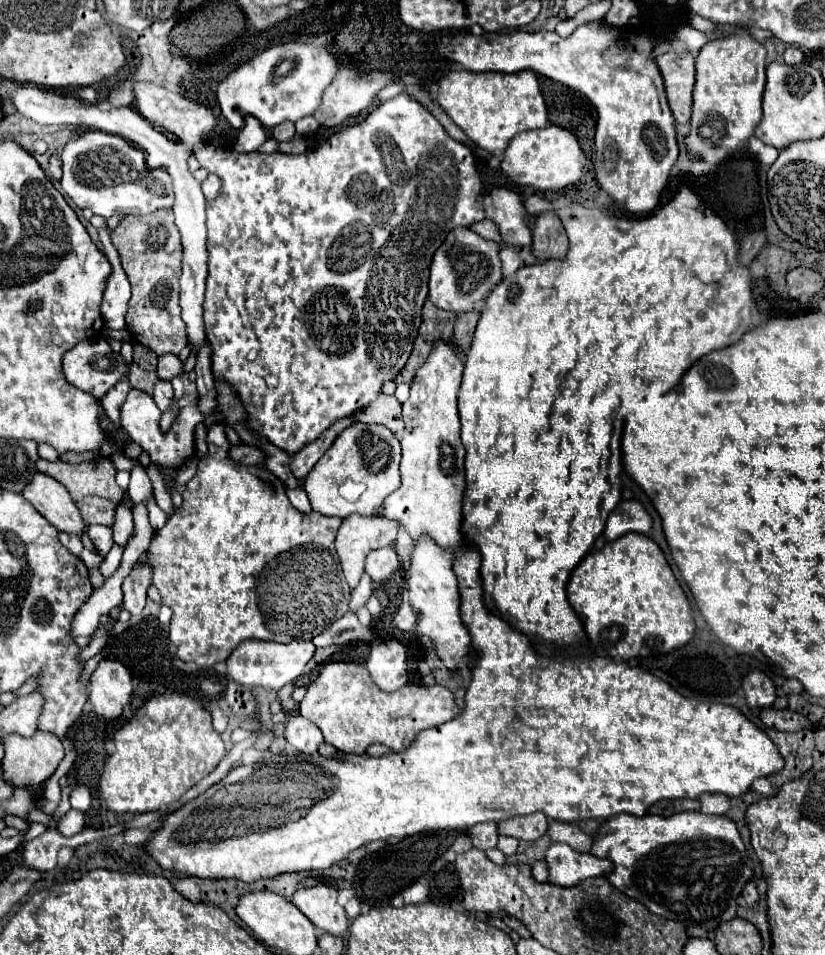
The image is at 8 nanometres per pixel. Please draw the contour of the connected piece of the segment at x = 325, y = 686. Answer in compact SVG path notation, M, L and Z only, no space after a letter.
M345 662L325 664L299 706L301 716L321 728L325 742L349 754L363 754L369 744L383 744L391 752L403 752L417 732L455 718L455 700L445 686L407 683L399 692L383 692L371 682L363 666Z

